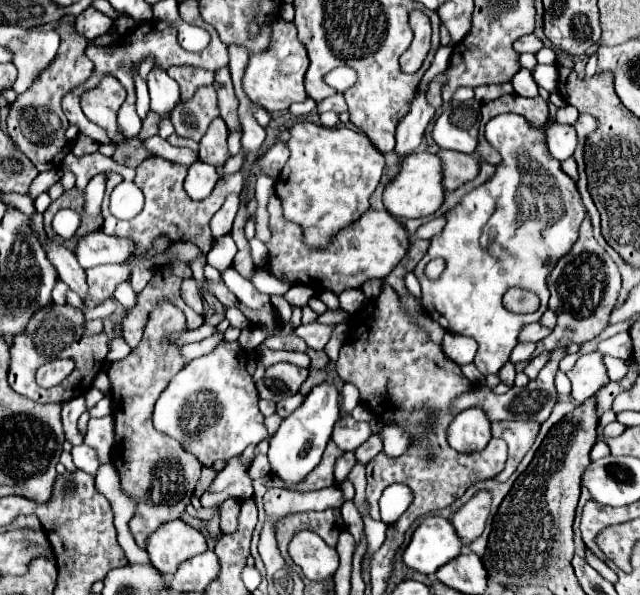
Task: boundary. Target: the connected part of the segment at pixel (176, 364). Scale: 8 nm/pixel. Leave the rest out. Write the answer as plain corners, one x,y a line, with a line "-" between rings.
160,301
158,309
154,309
154,315
148,319
138,347
134,347
128,357
114,361
108,373
112,383
112,415
116,421
112,465
120,475
122,491
136,501
136,513
130,519
130,531
142,549
146,549
146,539
160,525
178,519
184,513
202,469
194,455
186,453
178,441
158,433
150,421
158,395
184,367
180,347
174,349
174,345
166,345
166,333
174,333
178,329
186,329
184,313
168,301

